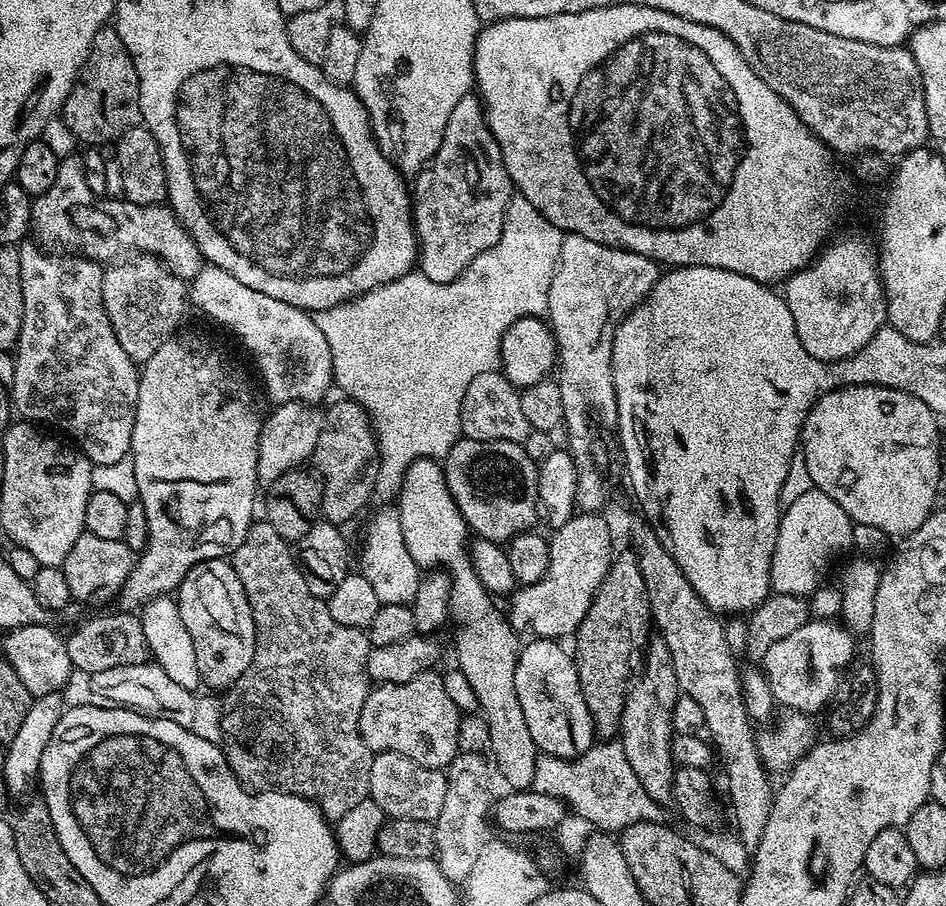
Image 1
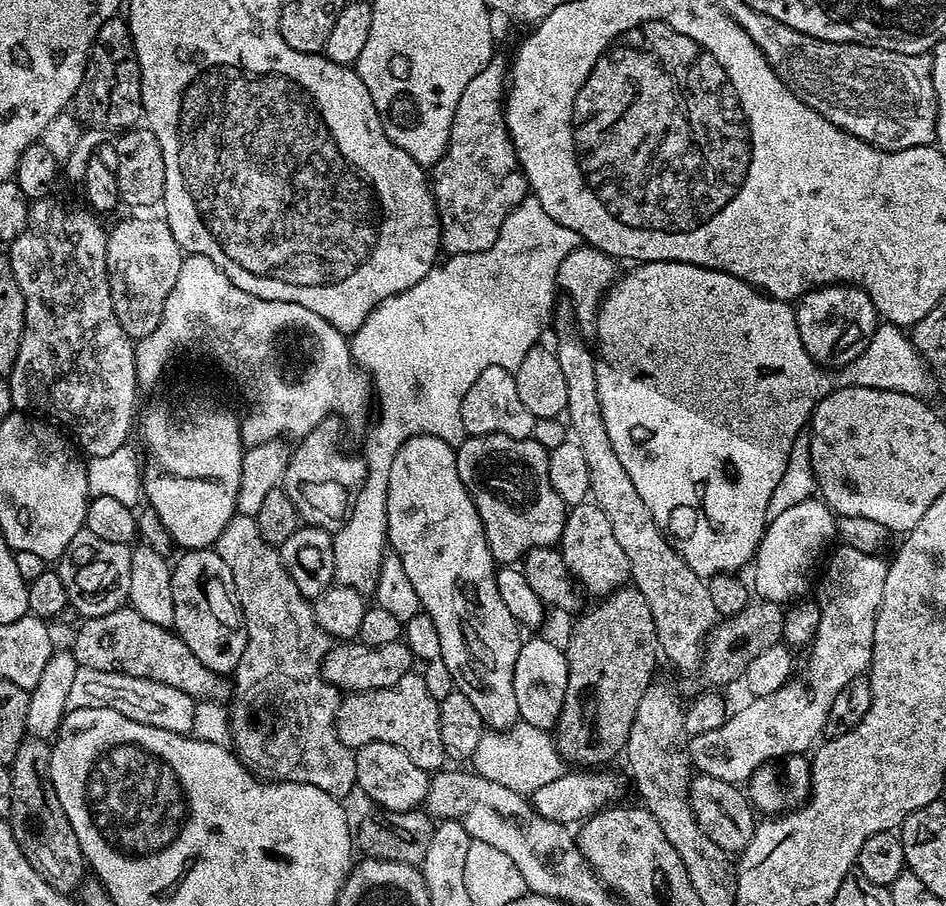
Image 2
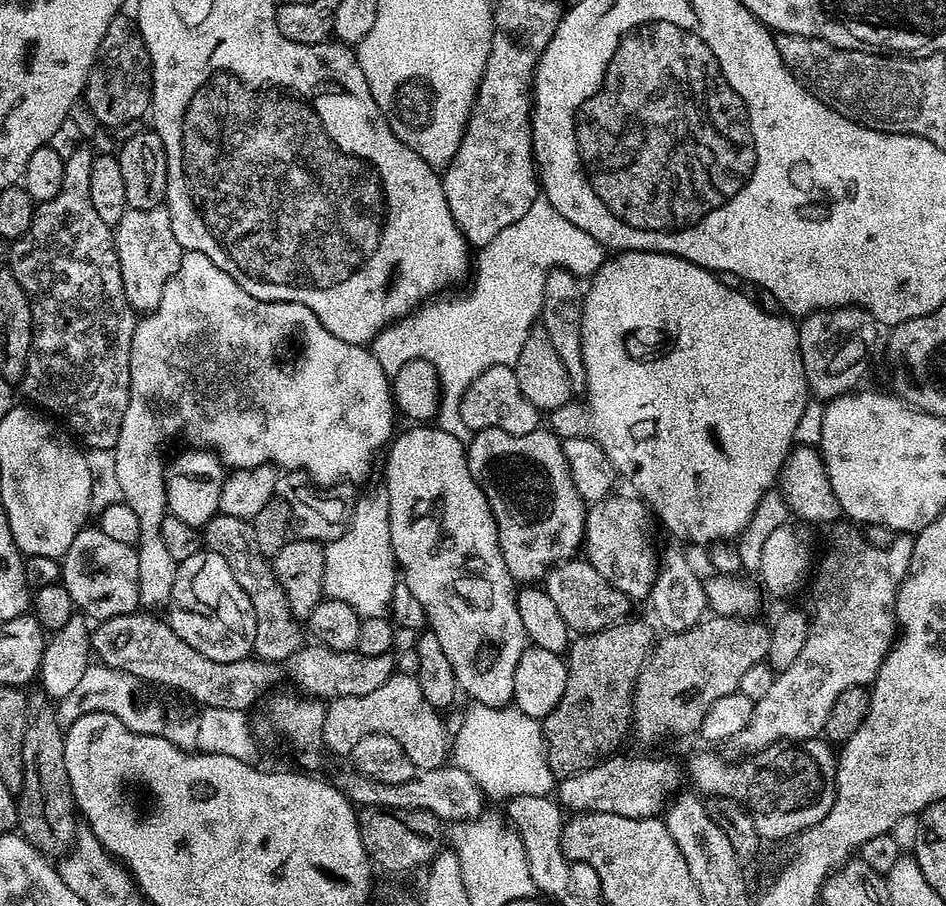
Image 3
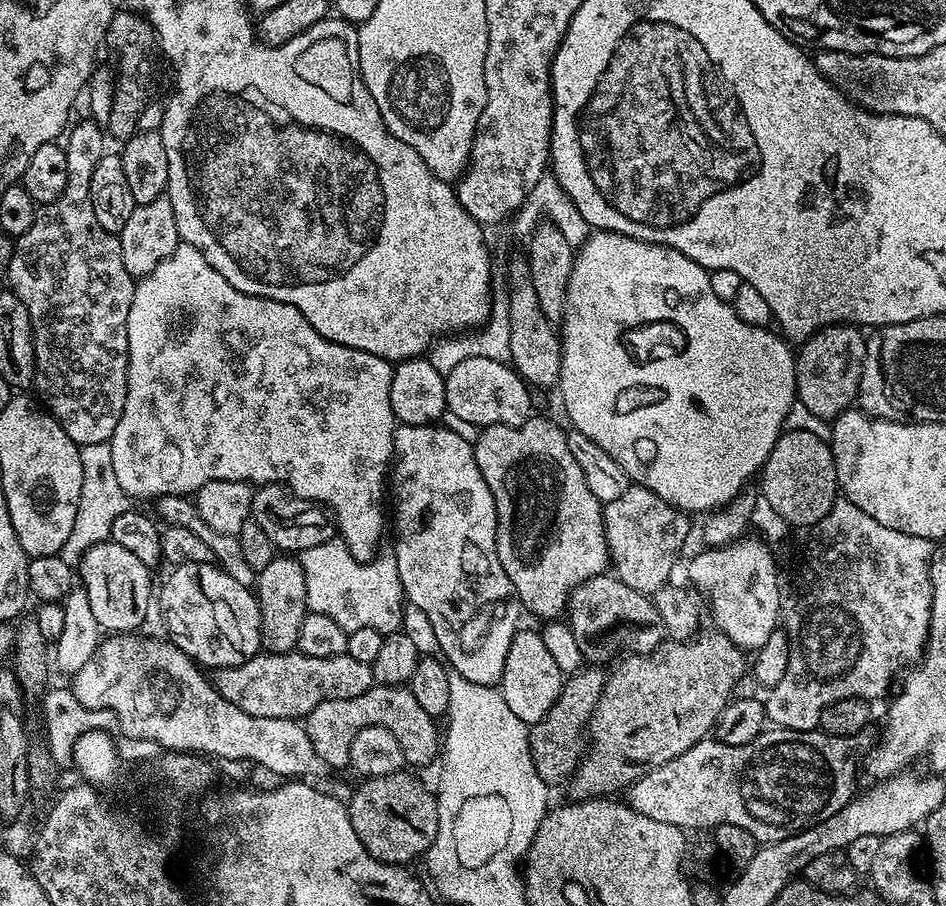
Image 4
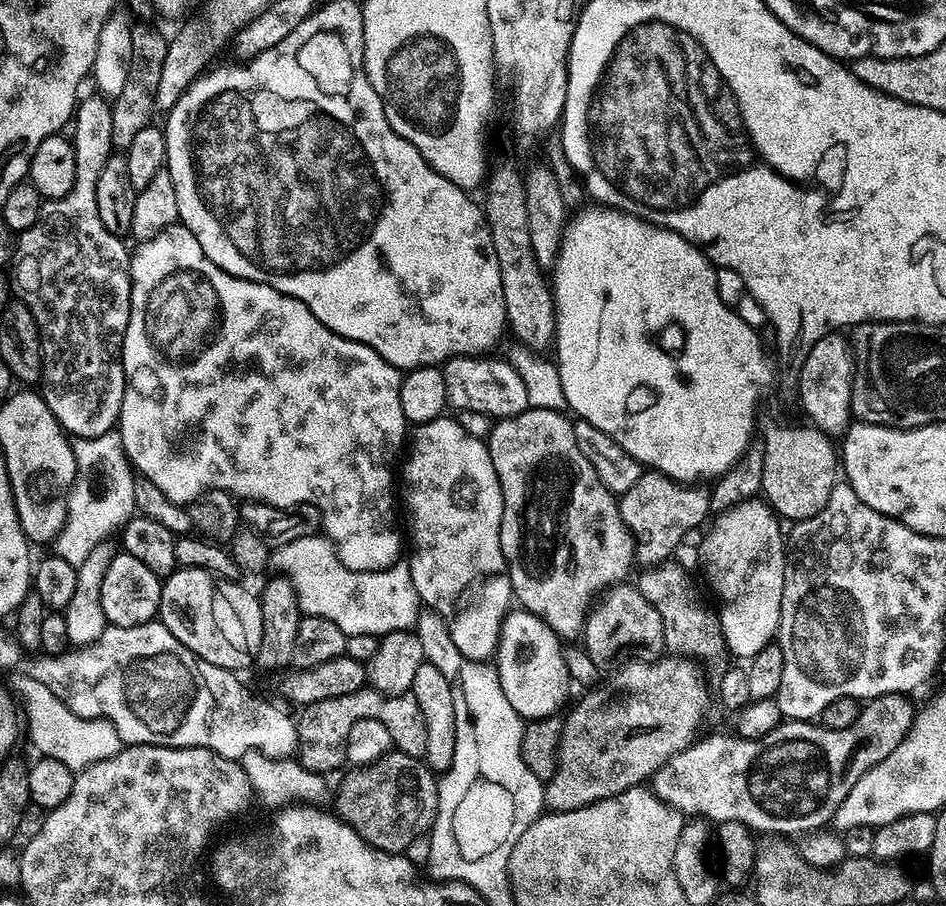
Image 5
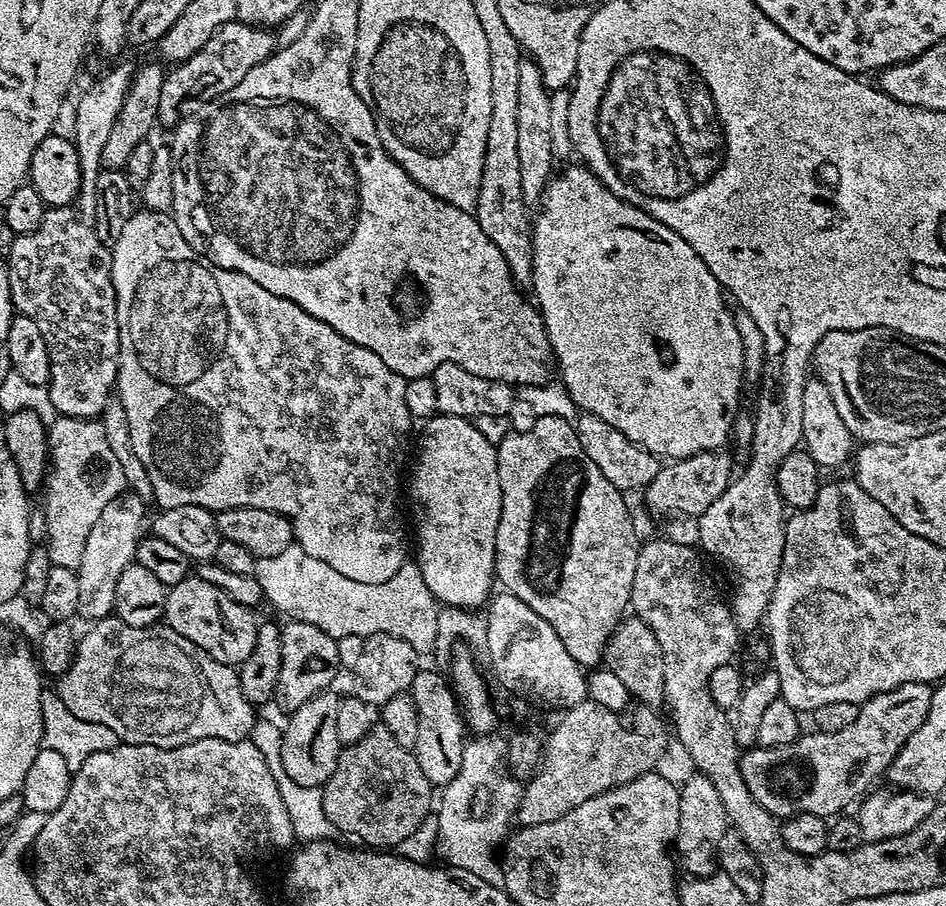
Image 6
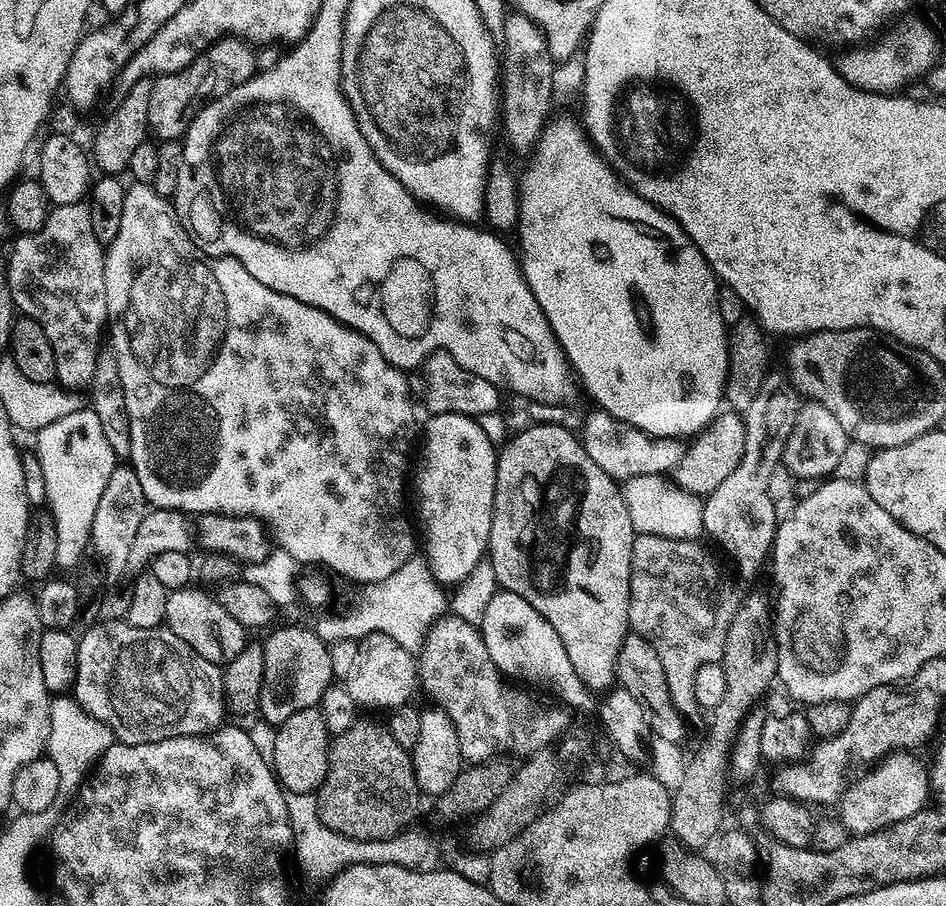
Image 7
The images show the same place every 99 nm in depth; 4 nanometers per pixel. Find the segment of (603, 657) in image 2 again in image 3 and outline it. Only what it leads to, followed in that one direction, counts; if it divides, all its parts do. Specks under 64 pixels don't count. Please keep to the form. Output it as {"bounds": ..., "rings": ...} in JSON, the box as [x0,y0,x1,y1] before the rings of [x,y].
{"bounds":[542,618,654,778],"rings":[[[624,618],[621,624],[609,623],[603,628],[595,629],[587,634],[580,634],[571,641],[570,647],[566,653],[566,684],[565,689],[562,692],[562,696],[558,700],[558,704],[550,710],[548,716],[545,716],[542,720],[542,731],[544,733],[544,753],[546,754],[546,762],[553,777],[563,778],[566,776],[573,776],[578,774],[582,770],[590,770],[595,764],[600,763],[602,760],[608,759],[617,751],[616,748],[624,740],[624,735],[629,735],[632,726],[632,695],[636,689],[636,683],[638,682],[638,674],[643,670],[644,664],[648,661],[649,655],[654,647],[654,639],[652,640],[652,632],[643,624],[640,620],[628,620],[632,618]]]}

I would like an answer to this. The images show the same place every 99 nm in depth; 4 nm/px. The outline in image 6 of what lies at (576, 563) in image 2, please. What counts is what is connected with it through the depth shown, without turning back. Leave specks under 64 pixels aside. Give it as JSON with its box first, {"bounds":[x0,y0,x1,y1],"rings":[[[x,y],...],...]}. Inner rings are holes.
{"bounds":[643,451,734,518],"rings":[[[727,451],[699,452],[697,456],[688,456],[684,460],[673,460],[662,466],[654,474],[654,482],[643,489],[644,504],[656,516],[671,517],[671,512],[680,518],[699,518],[734,479],[732,460]],[[669,467],[669,468],[668,468]]]}

